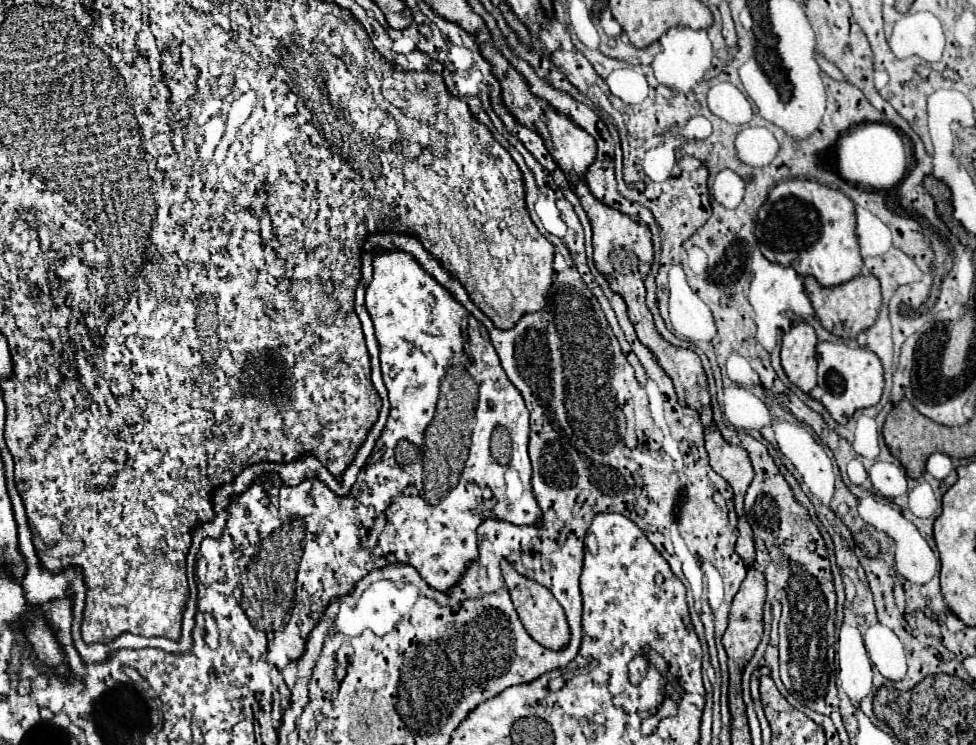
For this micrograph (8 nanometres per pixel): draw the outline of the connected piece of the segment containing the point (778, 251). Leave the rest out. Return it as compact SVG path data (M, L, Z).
M791 178L791 180L779 182L775 188L771 188L767 202L759 210L759 218L757 218L759 248L761 248L761 254L769 262L791 266L801 276L815 276L821 286L837 286L837 284L849 282L851 278L861 274L863 258L859 254L855 222L857 222L855 204L847 194L843 194L841 190L835 190L831 186L819 184L815 180Z

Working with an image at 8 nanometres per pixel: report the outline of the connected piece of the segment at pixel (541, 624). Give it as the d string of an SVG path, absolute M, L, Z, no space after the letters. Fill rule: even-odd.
M507 560L501 562L501 570L503 570L505 584L509 588L511 600L515 604L515 610L517 610L525 630L531 634L531 638L535 638L541 646L547 646L551 650L561 650L563 646L567 646L569 636L571 636L569 634L569 624L567 624L567 618L565 618L565 612L563 612L561 604L555 600L555 596L545 586L541 586L539 582L521 576Z

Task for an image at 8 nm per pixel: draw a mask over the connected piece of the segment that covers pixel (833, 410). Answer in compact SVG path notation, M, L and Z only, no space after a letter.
M819 342L817 360L819 386L825 390L821 402L839 424L847 424L855 410L875 406L879 402L883 392L883 366L875 352L859 346L849 346L843 342Z

